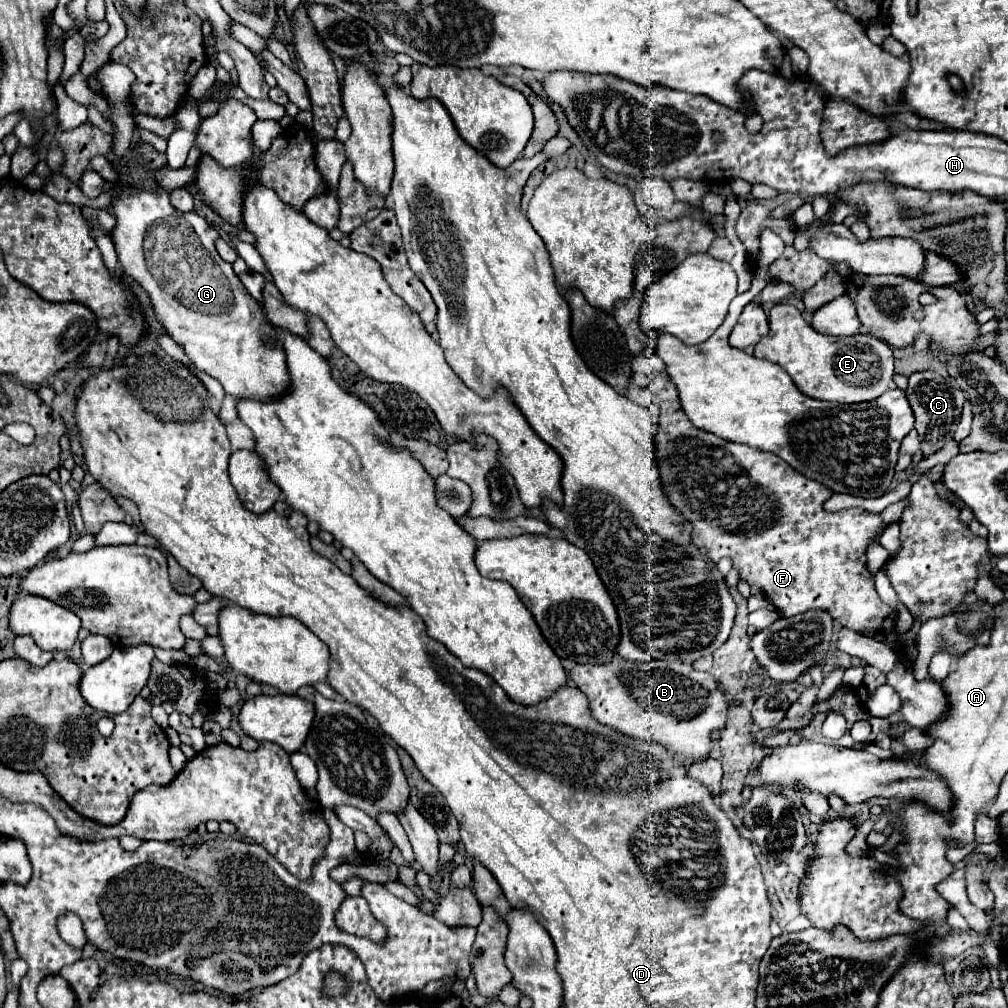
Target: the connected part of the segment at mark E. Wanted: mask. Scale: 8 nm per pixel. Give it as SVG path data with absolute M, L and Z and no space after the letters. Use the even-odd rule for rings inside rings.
M777 303L769 311L769 325L769 333L755 345L755 355L781 365L799 385L799 391L811 399L861 403L873 401L897 387L893 381L891 347L869 333L857 333L851 337L821 335L803 319L797 307L787 303Z

